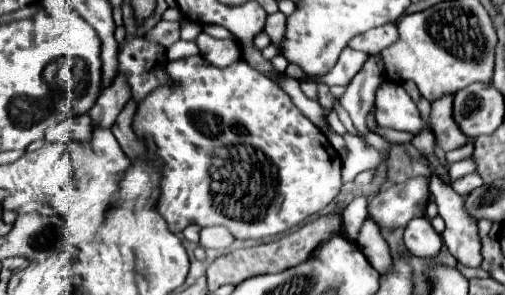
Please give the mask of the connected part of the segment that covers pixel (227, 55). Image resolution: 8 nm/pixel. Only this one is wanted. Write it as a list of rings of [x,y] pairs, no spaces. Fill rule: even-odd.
[[[202,31],[195,42],[201,50],[201,56],[205,60],[209,60],[213,66],[225,68],[241,58],[241,50],[239,50],[237,42],[233,42],[233,40],[215,40]]]

